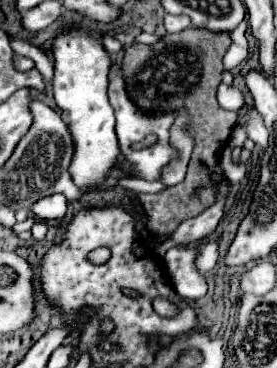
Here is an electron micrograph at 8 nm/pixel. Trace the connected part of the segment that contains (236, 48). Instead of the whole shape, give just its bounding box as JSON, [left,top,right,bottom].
[224,18,248,70]

